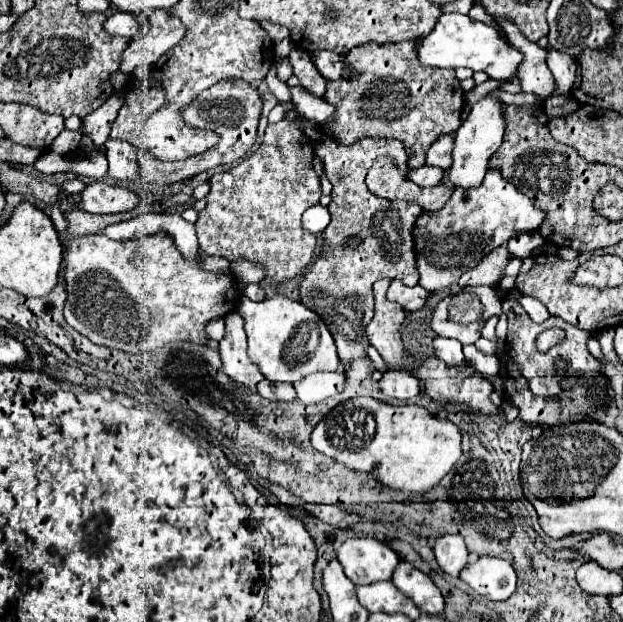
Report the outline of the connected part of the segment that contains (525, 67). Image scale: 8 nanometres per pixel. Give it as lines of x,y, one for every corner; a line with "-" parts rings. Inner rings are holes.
492,17
492,19
502,27
508,41
512,41
516,45
516,49
520,49
524,53
524,61
518,69
520,71
518,79
522,83
522,91
532,93
540,99
552,97
556,91
556,81
546,65
546,49
528,41
520,33
520,29
512,21
508,21
508,17

